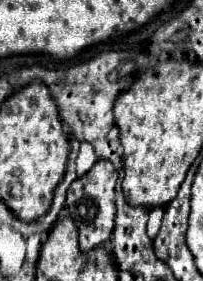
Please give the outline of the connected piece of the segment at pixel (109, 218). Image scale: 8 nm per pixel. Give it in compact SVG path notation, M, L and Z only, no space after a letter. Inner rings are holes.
M96 161L96 165L80 179L76 179L68 187L68 197L66 197L66 207L70 217L74 219L78 231L80 231L80 251L90 251L98 245L104 245L114 231L114 217L116 217L116 205L114 205L114 185L116 185L118 173L112 167L112 163Z

